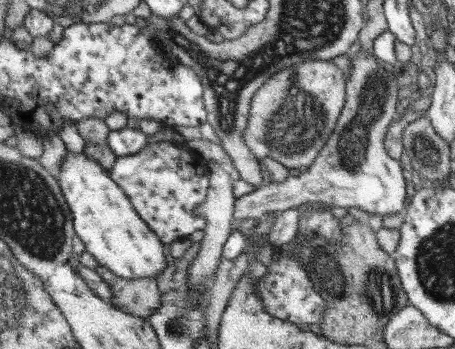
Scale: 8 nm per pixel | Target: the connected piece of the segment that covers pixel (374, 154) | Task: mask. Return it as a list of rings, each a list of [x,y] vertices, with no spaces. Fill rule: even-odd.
[[[359,50],[350,59],[348,99],[335,132],[320,152],[316,163],[303,169],[297,177],[283,183],[261,185],[236,201],[234,216],[241,219],[263,219],[268,213],[281,213],[305,205],[322,203],[330,207],[357,207],[371,215],[405,213],[407,181],[398,159],[391,157],[386,148],[387,132],[397,115],[399,83],[394,73],[383,69],[373,53]]]

